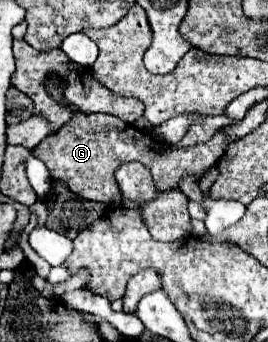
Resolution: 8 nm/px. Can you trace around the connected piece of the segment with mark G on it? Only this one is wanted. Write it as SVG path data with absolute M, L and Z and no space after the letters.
M76 111L74 117L60 131L44 139L32 153L34 157L46 163L52 179L66 181L70 191L74 191L76 195L106 205L112 203L118 205L122 203L122 193L114 179L114 173L120 165L138 161L150 169L158 191L172 191L178 189L180 181L188 175L202 179L204 173L212 165L216 165L218 159L226 153L228 145L230 141L224 129L216 131L210 141L196 143L194 147L170 147L168 143L158 143L156 139L152 139L150 133L140 131L130 123L124 123L114 115L106 113L84 115Z

